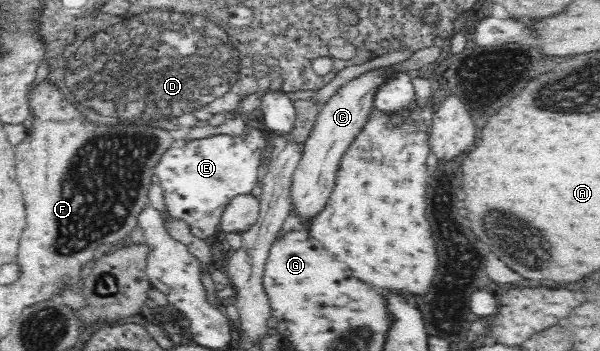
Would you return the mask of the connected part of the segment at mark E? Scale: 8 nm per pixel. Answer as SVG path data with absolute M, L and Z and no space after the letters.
M256 125L236 136L212 135L163 151L153 167L153 175L158 177L163 189L165 223L184 222L198 239L219 234L222 214L231 199L252 194L252 189L258 187L258 169L262 165L262 156L269 151L269 136L263 126Z

